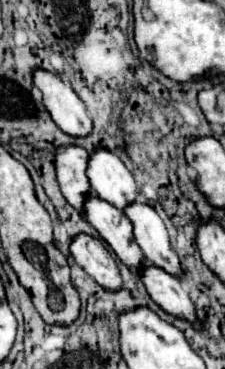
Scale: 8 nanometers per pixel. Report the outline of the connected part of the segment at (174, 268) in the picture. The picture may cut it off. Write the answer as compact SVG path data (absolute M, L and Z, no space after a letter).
M138 201L126 205L124 213L134 225L134 239L140 245L144 257L148 257L148 261L156 261L156 265L168 269L168 273L180 275L180 259L170 247L160 215L150 205Z

